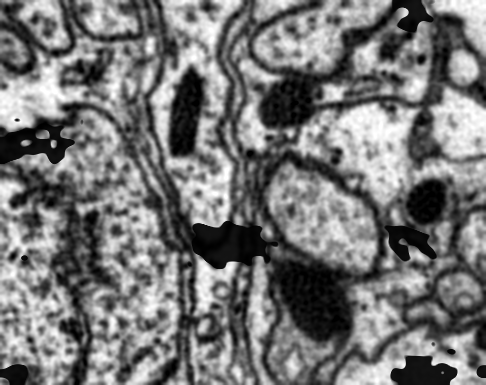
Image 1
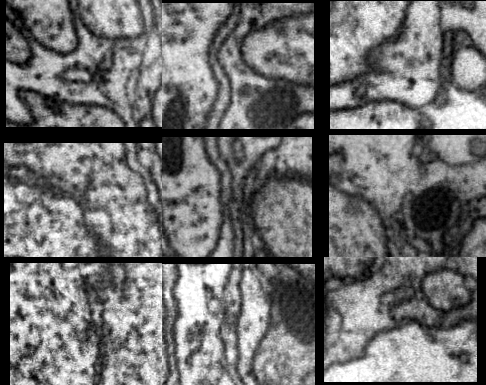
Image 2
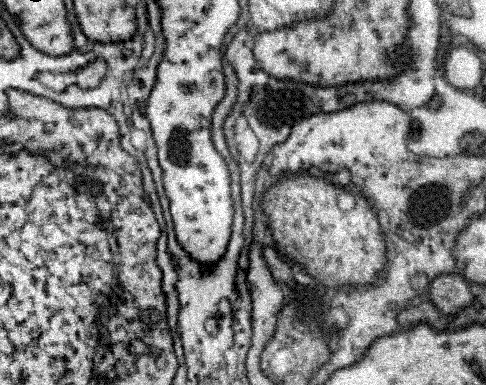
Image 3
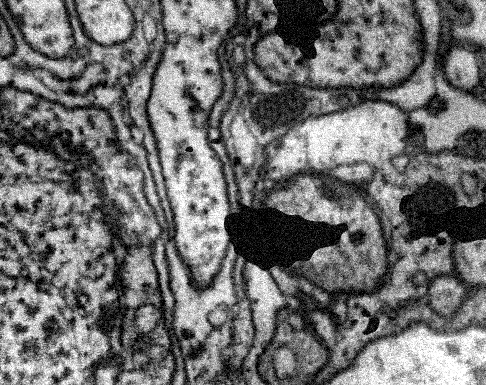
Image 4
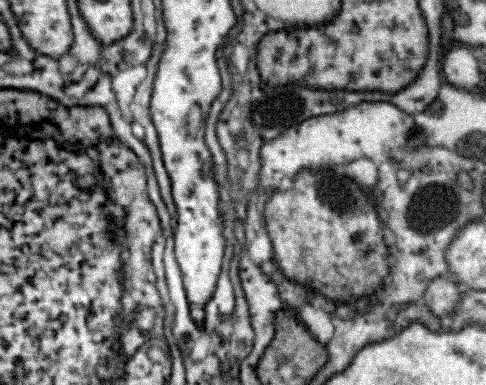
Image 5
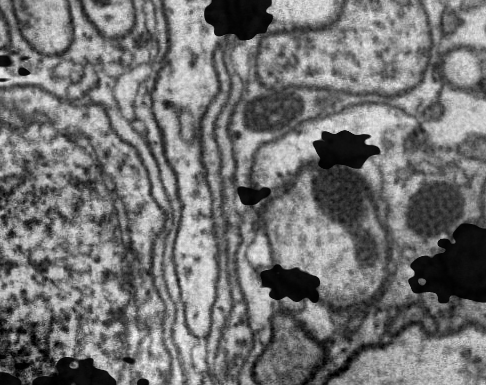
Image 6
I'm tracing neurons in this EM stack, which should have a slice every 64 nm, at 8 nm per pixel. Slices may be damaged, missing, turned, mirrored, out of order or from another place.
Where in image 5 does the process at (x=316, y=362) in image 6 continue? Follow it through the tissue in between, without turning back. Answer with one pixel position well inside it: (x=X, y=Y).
(x=292, y=341)

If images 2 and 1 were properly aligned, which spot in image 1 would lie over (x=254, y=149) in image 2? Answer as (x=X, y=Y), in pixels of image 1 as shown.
(x=266, y=141)

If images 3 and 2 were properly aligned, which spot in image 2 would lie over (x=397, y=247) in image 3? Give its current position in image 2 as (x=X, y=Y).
(x=402, y=253)

